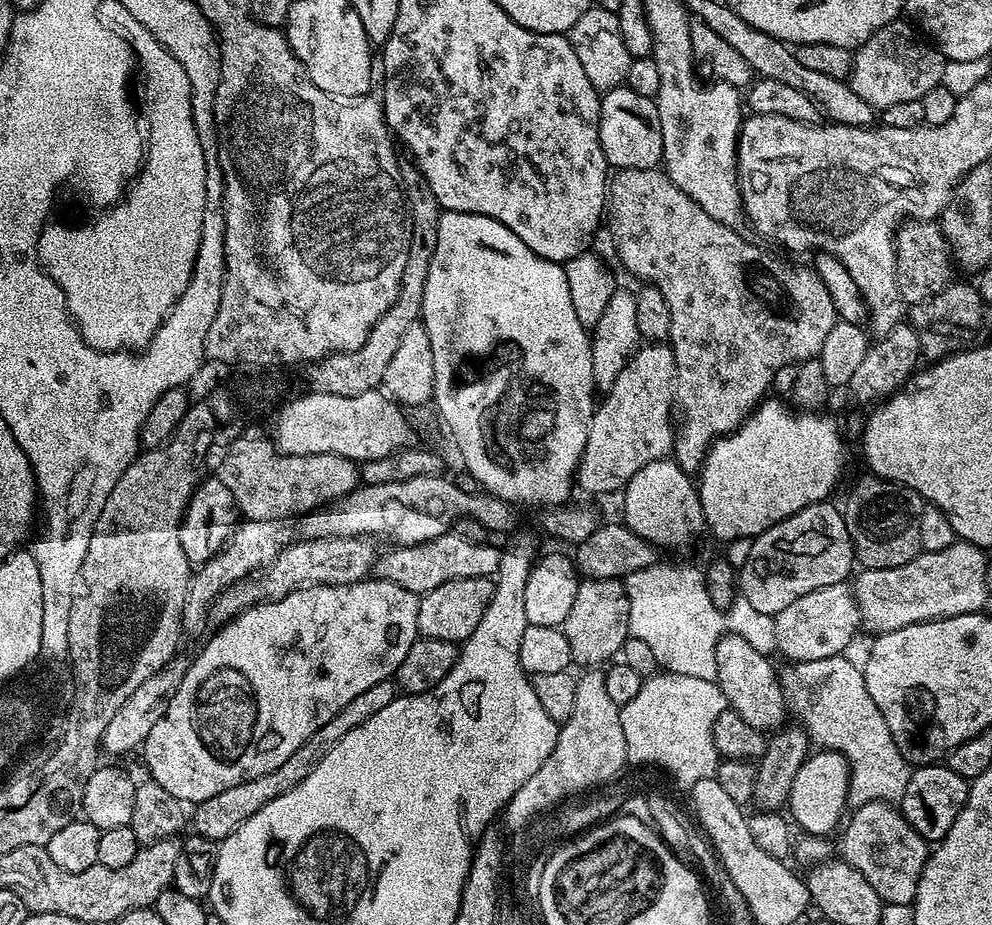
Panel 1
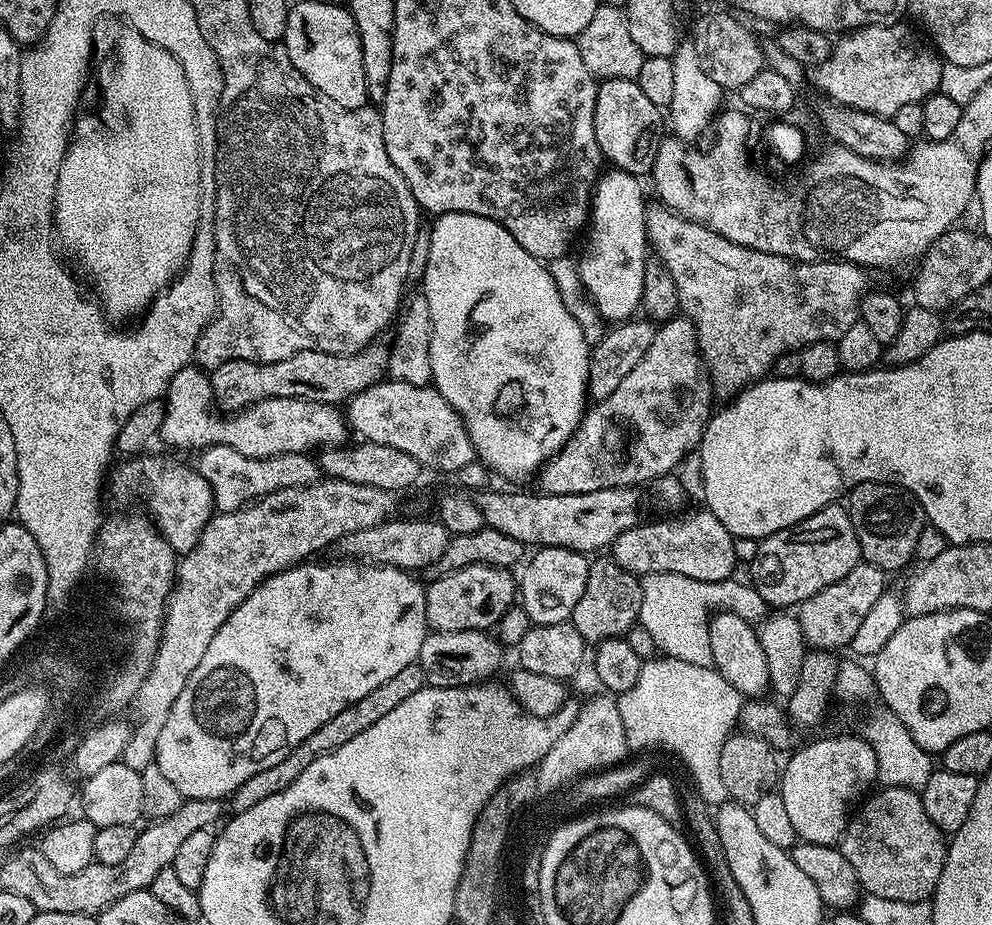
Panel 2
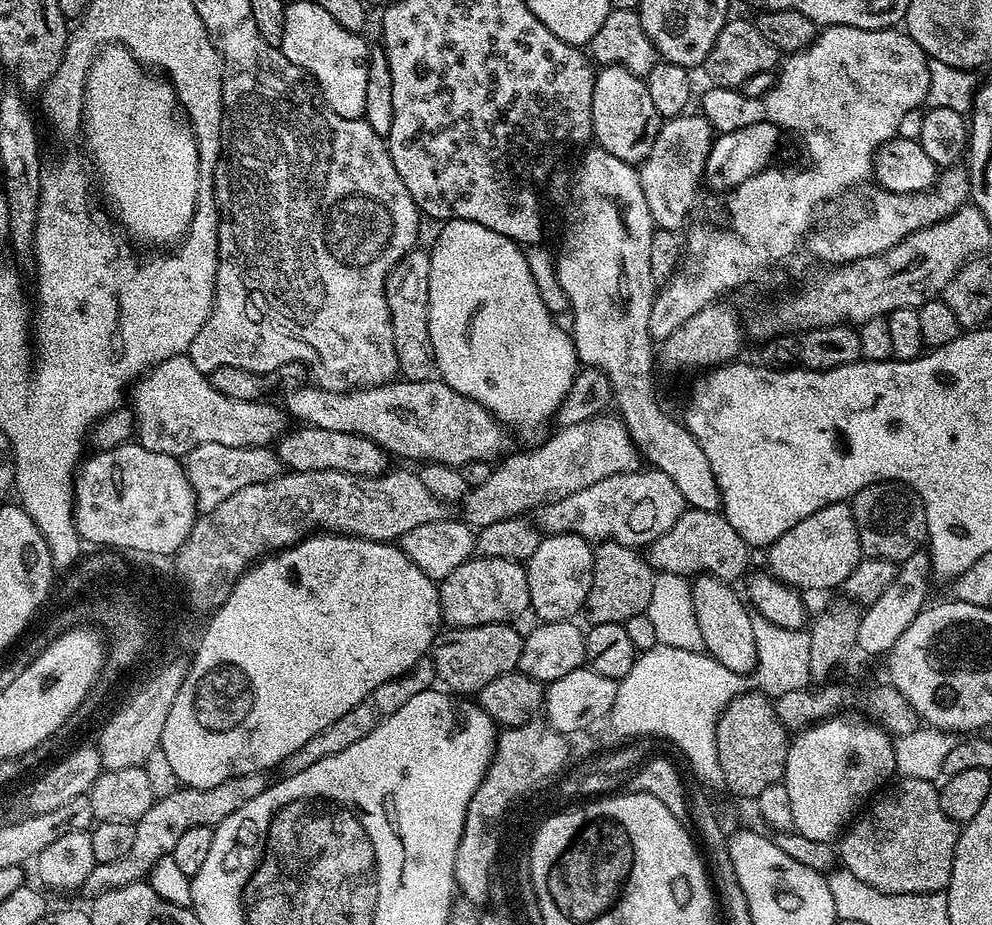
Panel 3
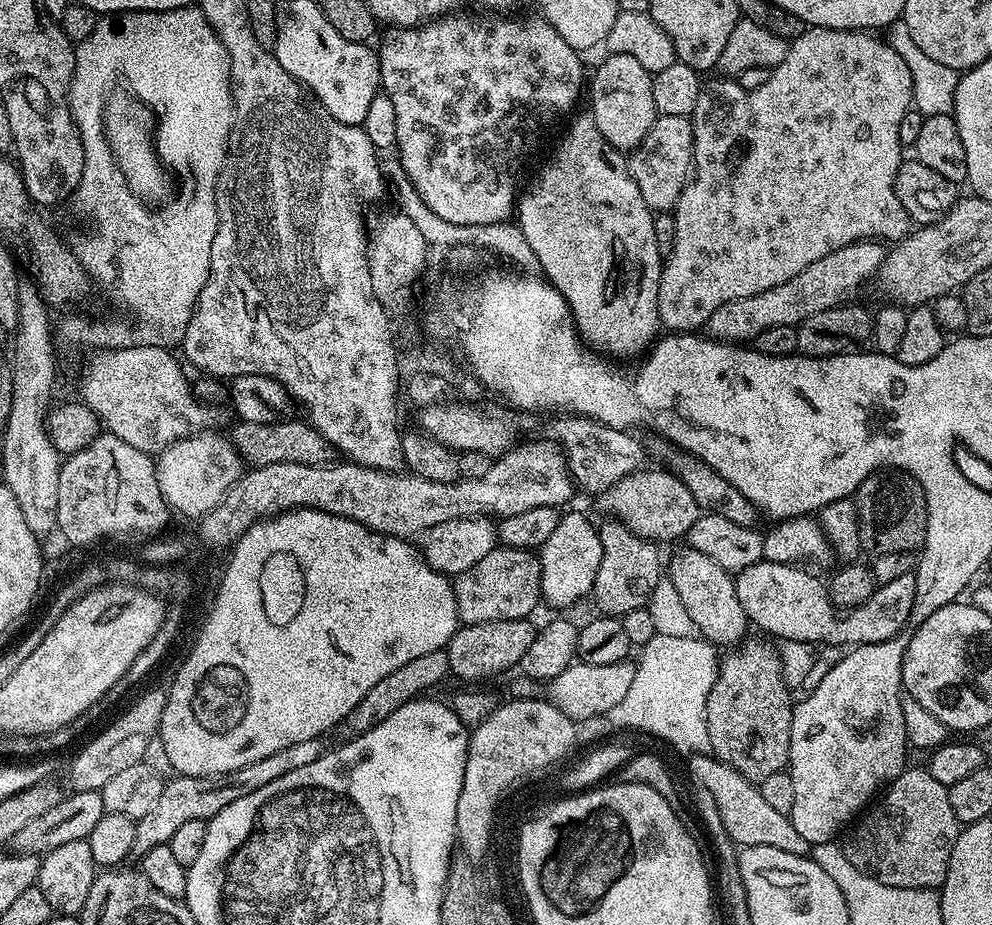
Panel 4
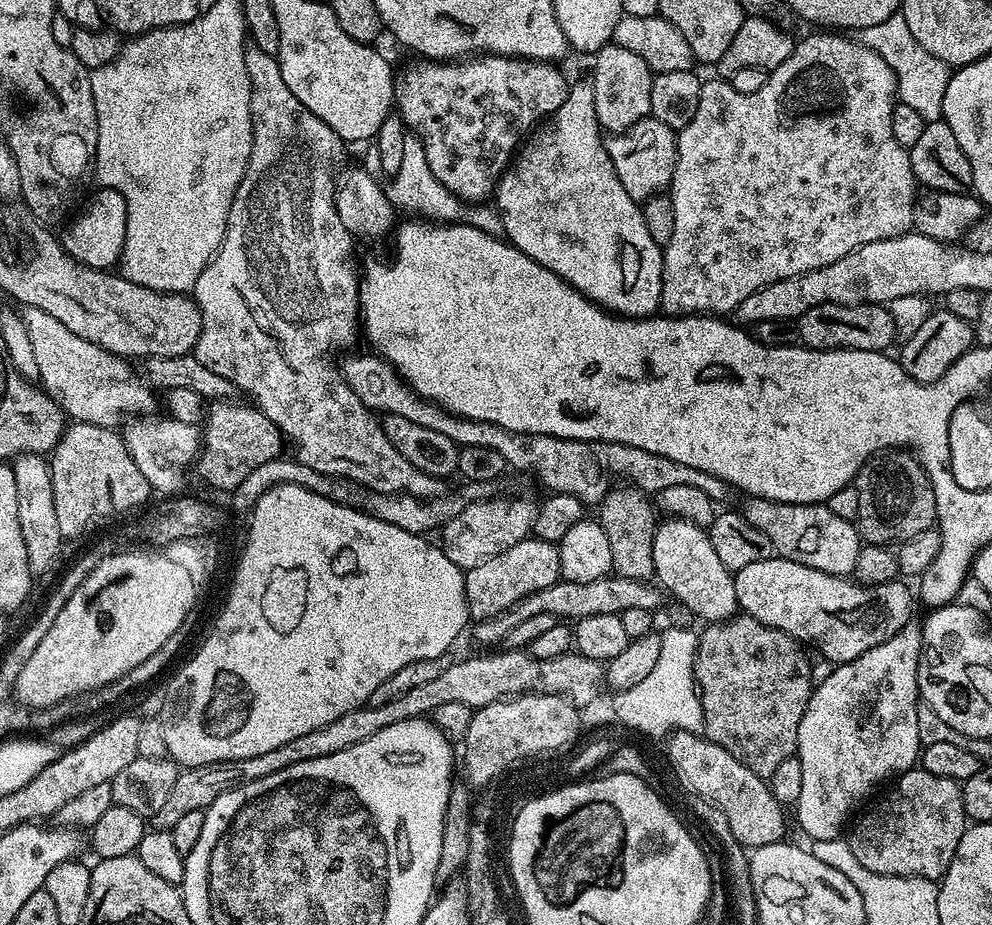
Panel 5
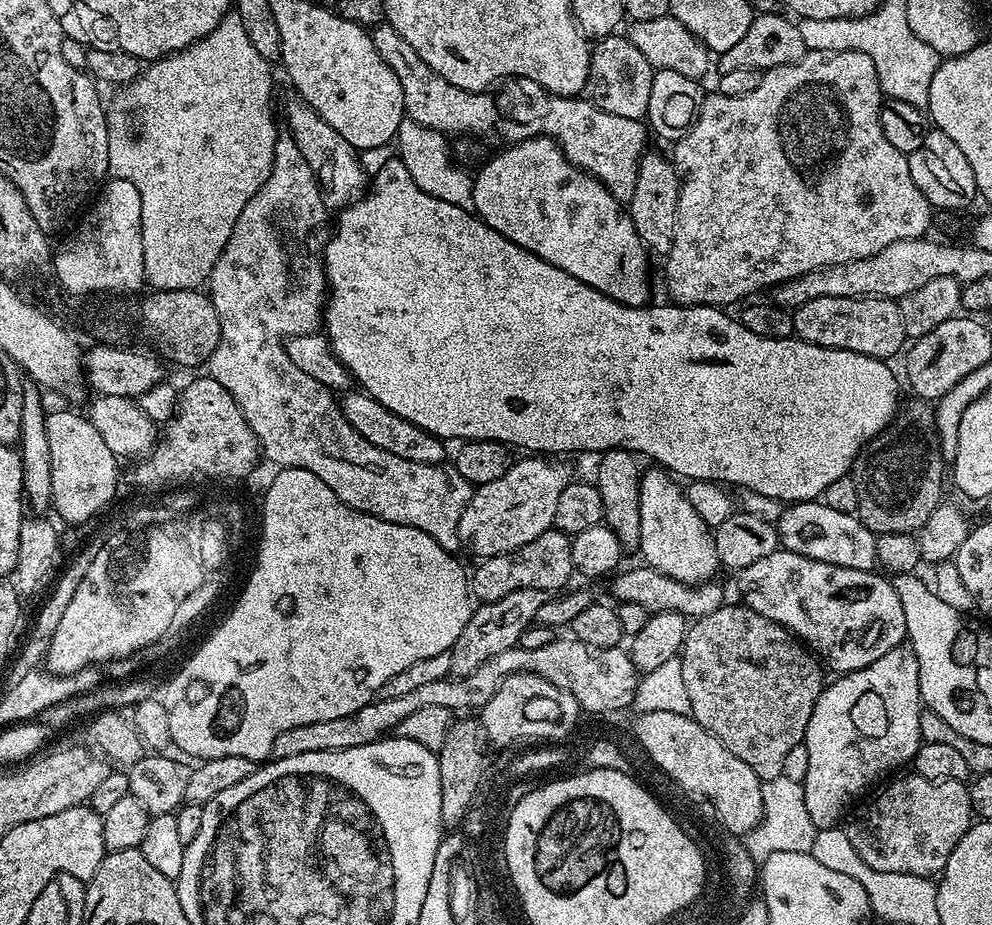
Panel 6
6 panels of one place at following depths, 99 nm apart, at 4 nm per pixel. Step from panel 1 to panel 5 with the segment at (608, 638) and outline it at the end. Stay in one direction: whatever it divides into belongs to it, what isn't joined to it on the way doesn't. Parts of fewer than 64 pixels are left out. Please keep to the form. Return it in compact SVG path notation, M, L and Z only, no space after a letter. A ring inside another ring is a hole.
M633 486L625 487L613 488L606 494L606 498L600 501L598 519L602 530L606 530L606 538L610 538L612 572L622 579L648 582L654 576L652 538L656 533L658 516L654 511L653 501L645 493Z

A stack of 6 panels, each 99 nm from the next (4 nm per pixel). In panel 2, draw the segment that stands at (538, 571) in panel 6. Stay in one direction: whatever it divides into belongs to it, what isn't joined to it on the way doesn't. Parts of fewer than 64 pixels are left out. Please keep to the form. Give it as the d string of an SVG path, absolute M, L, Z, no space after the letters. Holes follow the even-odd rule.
M475 564L462 566L453 572L437 575L436 581L425 587L426 618L433 632L446 630L492 630L513 607L518 596L518 580L507 568Z

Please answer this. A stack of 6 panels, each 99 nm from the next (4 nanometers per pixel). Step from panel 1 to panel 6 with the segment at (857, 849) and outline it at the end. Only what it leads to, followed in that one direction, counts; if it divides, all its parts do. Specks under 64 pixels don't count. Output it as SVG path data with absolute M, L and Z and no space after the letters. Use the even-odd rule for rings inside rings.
M915 774L904 776L901 780L891 780L869 802L868 808L861 810L860 817L852 825L847 825L848 837L854 850L858 850L858 858L862 858L866 866L874 870L886 870L890 874L914 874L932 878L935 872L936 875L943 873L950 854L954 854L954 846L958 846L958 842L974 823L969 785L959 780L931 780Z

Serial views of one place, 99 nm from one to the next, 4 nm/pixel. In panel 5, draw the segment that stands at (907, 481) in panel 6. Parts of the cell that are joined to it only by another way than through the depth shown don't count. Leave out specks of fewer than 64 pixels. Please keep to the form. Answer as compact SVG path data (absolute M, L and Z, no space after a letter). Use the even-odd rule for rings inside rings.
M888 450L871 457L860 467L854 486L858 490L858 514L854 523L865 545L899 546L935 525L934 490L930 486L926 470L911 451Z

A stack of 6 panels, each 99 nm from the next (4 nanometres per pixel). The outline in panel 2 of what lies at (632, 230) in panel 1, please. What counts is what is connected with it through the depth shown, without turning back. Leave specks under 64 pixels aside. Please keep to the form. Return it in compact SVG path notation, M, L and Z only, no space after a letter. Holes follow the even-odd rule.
M659 202L653 204L653 208L651 205L644 214L646 218L646 230L648 231L648 243L651 251L654 253L655 259L661 260L666 266L666 270L670 270L670 276L674 278L674 286L678 286L680 312L687 319L691 320L692 325L696 327L696 341L700 343L700 355L707 368L706 376L710 384L712 380L713 385L711 384L711 387L714 389L717 397L724 396L723 398L731 398L737 392L755 384L757 380L765 379L771 373L774 362L778 362L778 354L782 354L783 352L798 352L808 344L813 344L819 340L830 340L833 342L840 340L842 334L846 334L846 330L850 330L850 326L854 326L860 320L862 297L869 291L869 273L861 268L859 264L849 264L843 258L828 260L825 264L803 264L800 261L803 259L800 258L792 259L787 256L775 256L762 250L743 248L726 238L722 238L722 234L710 230L705 224L687 220L679 212L674 212L671 208L666 208Z

